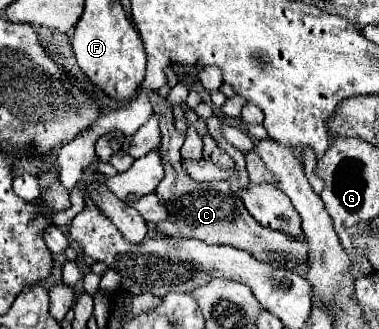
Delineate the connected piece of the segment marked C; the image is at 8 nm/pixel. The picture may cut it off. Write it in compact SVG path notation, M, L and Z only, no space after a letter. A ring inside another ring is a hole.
M166 111L166 115L160 119L160 131L162 131L162 143L160 151L164 151L164 169L166 175L156 187L158 199L166 205L168 219L156 223L156 229L162 231L166 237L182 237L182 239L198 239L204 243L226 243L232 247L238 247L242 251L250 251L254 259L262 263L270 263L274 267L290 265L290 269L302 277L306 277L310 267L310 251L308 241L304 237L290 237L286 233L278 233L272 229L262 227L242 205L242 199L238 193L234 193L228 185L228 181L212 181L212 183L198 183L180 165L180 147L184 143L184 133L176 131L172 125L172 111Z

